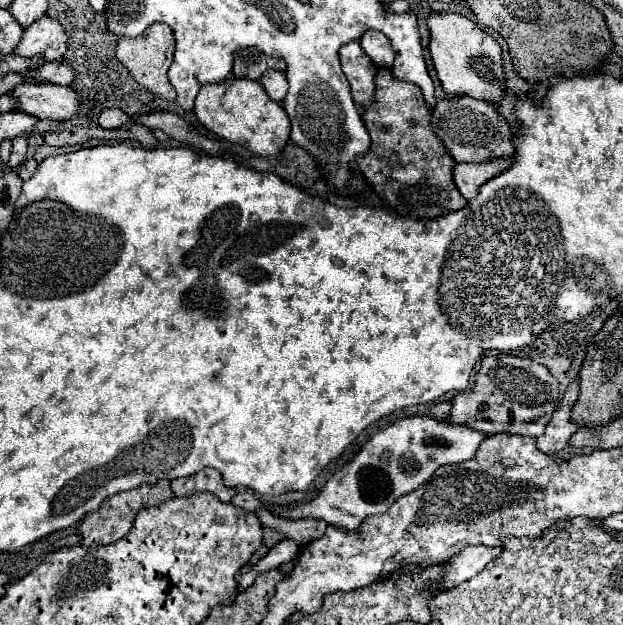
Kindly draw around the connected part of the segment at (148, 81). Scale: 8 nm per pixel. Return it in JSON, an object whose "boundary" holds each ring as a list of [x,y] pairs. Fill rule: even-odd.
{"boundary":[[[155,23],[155,25],[149,25],[149,29],[145,29],[137,37],[121,37],[115,53],[139,85],[143,85],[145,89],[149,89],[151,93],[159,95],[165,101],[175,101],[175,89],[169,85],[169,79],[167,79],[167,69],[173,61],[173,49],[175,49],[175,35],[171,27],[165,23]]]}

